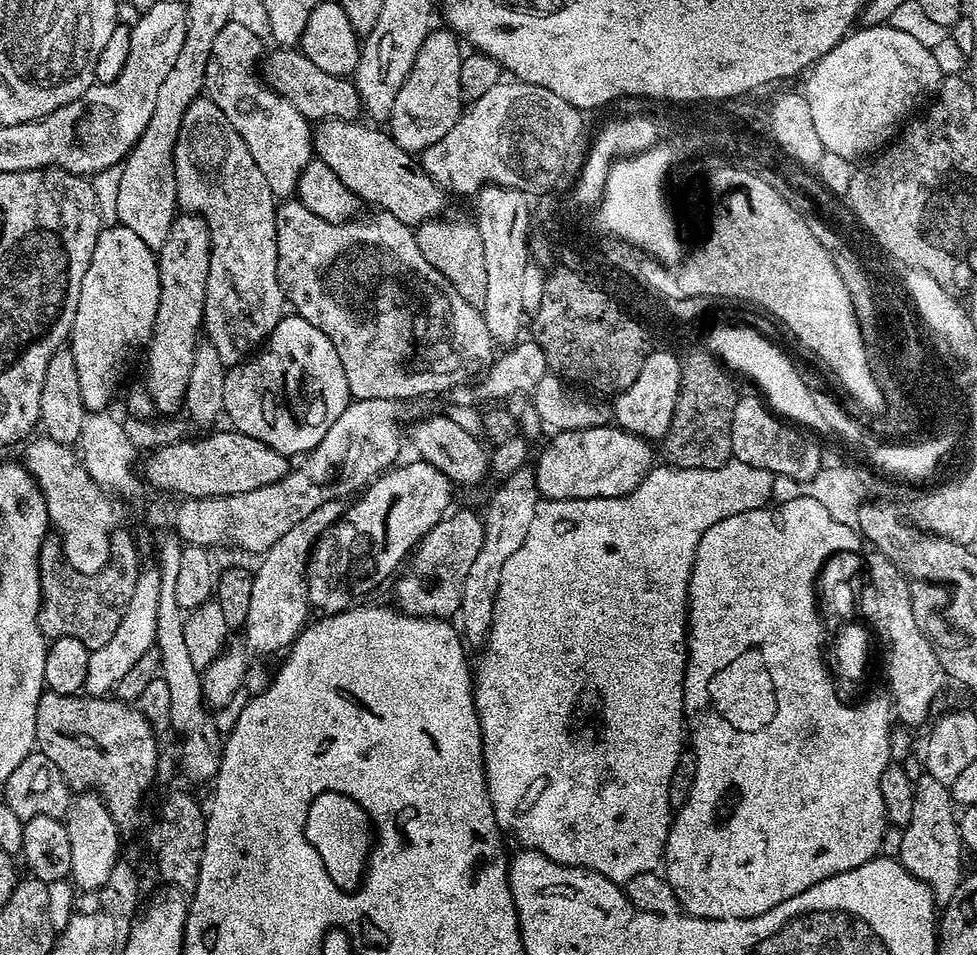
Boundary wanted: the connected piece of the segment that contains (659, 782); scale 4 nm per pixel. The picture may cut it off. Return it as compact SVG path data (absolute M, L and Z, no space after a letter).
M598 496L585 500L550 500L545 499L542 506L537 507L534 522L530 522L530 530L526 530L526 542L506 558L506 566L502 566L502 580L496 591L492 625L488 631L488 642L479 653L480 661L474 664L474 695L476 713L480 719L480 730L484 740L484 777L488 783L488 793L493 797L492 809L496 820L505 833L513 832L520 836L525 849L540 852L559 864L573 864L579 868L600 871L606 878L617 882L627 882L640 871L654 872L661 867L664 843L668 839L668 830L672 823L673 813L664 812L668 804L668 791L672 785L674 766L678 766L678 758L686 744L686 721L684 718L684 663L688 660L686 647L686 629L688 626L688 584L684 581L684 560L652 560L652 576L660 576L660 584L652 584L652 600L636 600L636 568L612 568L612 552L604 552L604 536L612 536L612 504L587 504L598 502Z

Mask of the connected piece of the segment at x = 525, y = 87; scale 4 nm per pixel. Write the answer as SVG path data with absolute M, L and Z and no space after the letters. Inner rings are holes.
M513 79L511 83L495 84L486 90L486 94L482 94L482 98L471 101L469 108L472 109L461 114L442 139L434 142L434 146L424 149L422 167L438 187L452 193L464 192L471 184L497 184L540 192L541 189L557 186L568 190L576 184L590 147L590 133L584 129L585 113L570 102L558 98L554 90L546 90L546 86L528 84L518 79Z

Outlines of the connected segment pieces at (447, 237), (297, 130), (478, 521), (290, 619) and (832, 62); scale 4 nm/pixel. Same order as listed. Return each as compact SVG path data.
M444 219L426 220L415 229L418 250L422 250L422 258L444 276L447 287L453 288L459 299L479 305L486 294L486 269L479 230L472 222L451 224Z
M230 22L222 26L222 30L214 38L212 51L208 53L208 61L204 67L202 92L222 112L229 128L240 136L246 150L250 152L250 158L254 158L254 166L258 166L262 178L266 178L266 186L270 186L272 195L277 198L288 198L295 193L302 170L314 156L310 121L257 75L256 55L260 52L260 40L246 25L236 23Z
M460 508L454 512L445 515L420 540L406 567L395 577L395 603L407 615L452 618L459 613L462 586L466 586L466 573L470 566L474 566L478 550L482 550L484 521L479 511L471 512L468 508Z
M327 498L322 506L312 510L306 518L291 526L259 557L260 565L251 573L249 613L242 629L252 648L260 652L276 652L287 649L294 637L305 627L309 619L308 558L321 534L328 531L337 515L335 499Z
M886 23L873 28L860 26L849 32L812 65L807 76L808 85L803 85L802 91L810 102L810 118L814 118L814 130L818 130L818 138L822 138L824 151L856 162L883 149L897 135L896 123L927 92L932 94L939 89L942 68L935 60L933 49L927 48L922 42L918 42L918 38L913 38L905 31L892 27L891 23Z

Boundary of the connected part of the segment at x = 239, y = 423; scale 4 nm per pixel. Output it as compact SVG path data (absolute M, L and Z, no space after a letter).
M285 315L253 358L229 367L224 377L223 415L233 429L258 438L275 452L311 453L338 418L346 389L334 342L306 318Z

